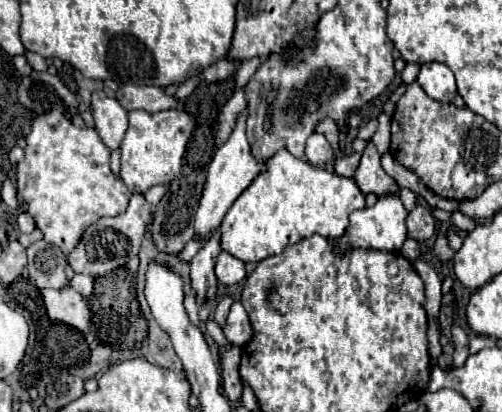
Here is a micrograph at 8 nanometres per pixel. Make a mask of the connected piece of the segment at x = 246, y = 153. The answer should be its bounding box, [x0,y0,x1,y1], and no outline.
[195,108,265,238]

